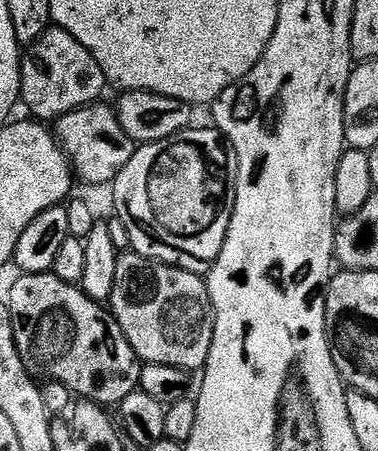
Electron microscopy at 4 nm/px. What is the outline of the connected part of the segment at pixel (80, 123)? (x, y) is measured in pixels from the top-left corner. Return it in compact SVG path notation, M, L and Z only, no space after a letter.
M102 105L81 106L63 114L53 123L52 133L66 153L66 159L69 160L70 168L79 183L109 187L124 168L124 164L132 160L136 143L130 139L128 132L124 132L124 128L120 128L117 109L113 105Z

